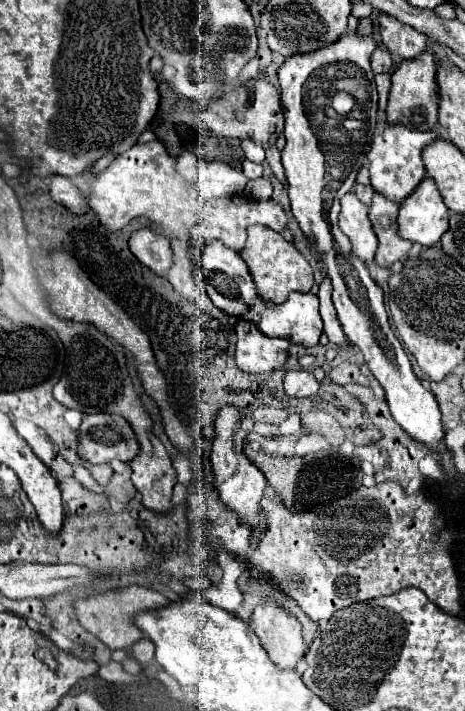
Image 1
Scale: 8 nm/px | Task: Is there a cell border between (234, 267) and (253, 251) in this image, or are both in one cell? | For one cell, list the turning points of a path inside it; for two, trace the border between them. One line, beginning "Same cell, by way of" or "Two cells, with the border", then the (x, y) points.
Two cells, with the border (239, 252), (254, 280), (256, 293), (263, 299), (263, 302), (281, 305), (288, 299), (288, 295), (291, 295), (293, 292), (310, 292)

